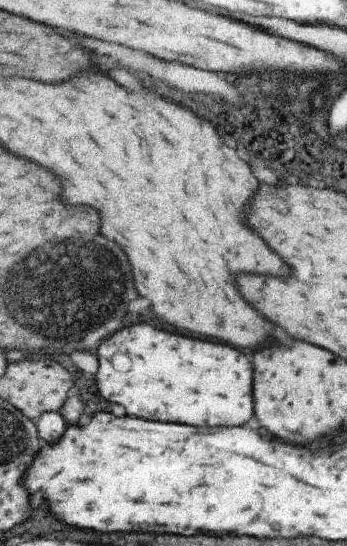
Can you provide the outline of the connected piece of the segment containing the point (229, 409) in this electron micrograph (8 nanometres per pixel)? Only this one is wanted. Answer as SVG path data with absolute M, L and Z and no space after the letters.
M136 323L116 331L96 347L98 371L94 375L102 399L124 407L126 415L186 423L192 427L220 427L220 425L242 425L252 417L252 365L250 361L228 345L212 345L198 339L166 333L144 323Z

